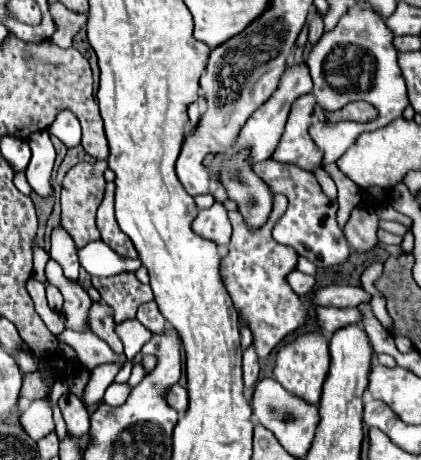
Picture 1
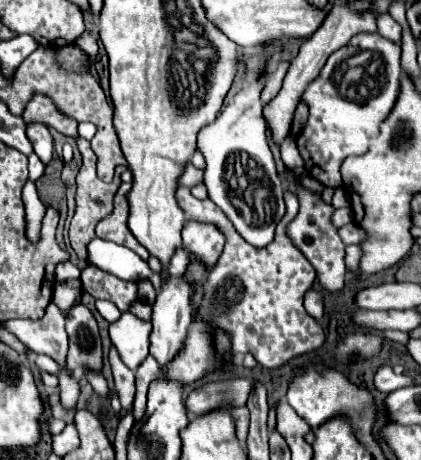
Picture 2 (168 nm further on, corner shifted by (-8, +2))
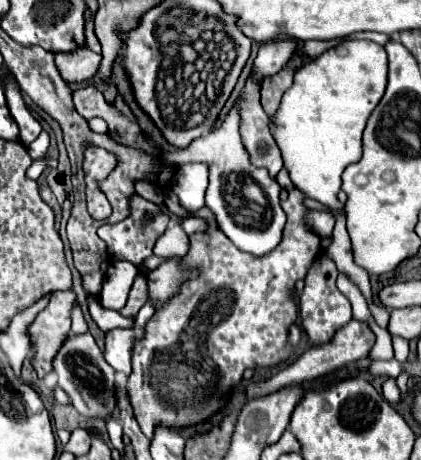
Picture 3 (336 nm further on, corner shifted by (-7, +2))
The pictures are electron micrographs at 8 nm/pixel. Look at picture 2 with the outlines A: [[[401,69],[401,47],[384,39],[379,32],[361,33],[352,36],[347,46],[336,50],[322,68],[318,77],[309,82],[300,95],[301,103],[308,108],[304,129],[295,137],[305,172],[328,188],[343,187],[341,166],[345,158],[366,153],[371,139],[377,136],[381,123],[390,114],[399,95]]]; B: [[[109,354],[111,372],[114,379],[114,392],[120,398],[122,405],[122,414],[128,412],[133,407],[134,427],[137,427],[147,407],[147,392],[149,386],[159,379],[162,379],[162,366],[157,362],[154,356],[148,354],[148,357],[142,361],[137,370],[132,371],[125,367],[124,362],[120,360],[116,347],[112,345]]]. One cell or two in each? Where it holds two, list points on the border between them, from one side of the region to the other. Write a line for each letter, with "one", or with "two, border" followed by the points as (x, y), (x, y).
A: one
B: two, border (135, 371), (135, 389), (133, 406)

